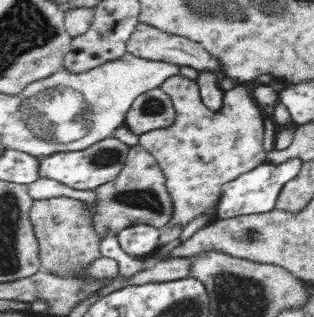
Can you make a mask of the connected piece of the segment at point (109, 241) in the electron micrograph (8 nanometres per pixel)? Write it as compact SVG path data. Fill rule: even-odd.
M107 234L107 238L101 240L101 258L109 258L109 260L117 262L119 280L131 280L133 276L137 276L139 272L143 272L151 266L145 258L133 258L129 254L125 254L117 240L117 234Z

